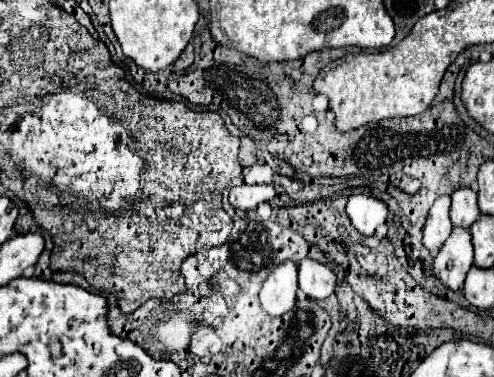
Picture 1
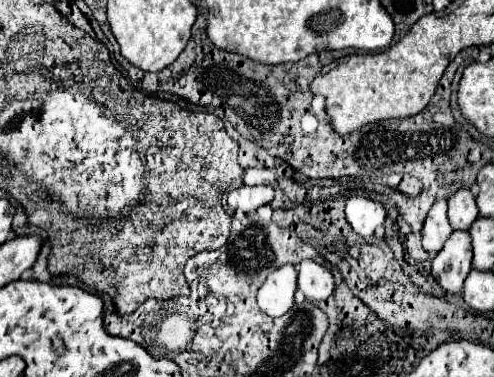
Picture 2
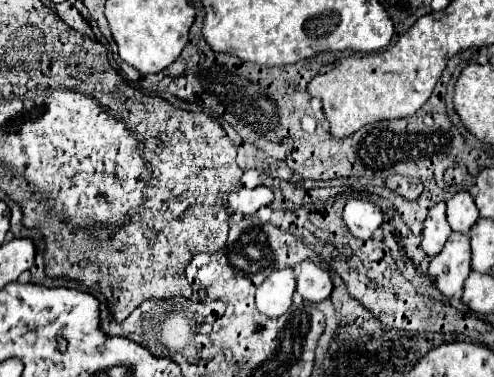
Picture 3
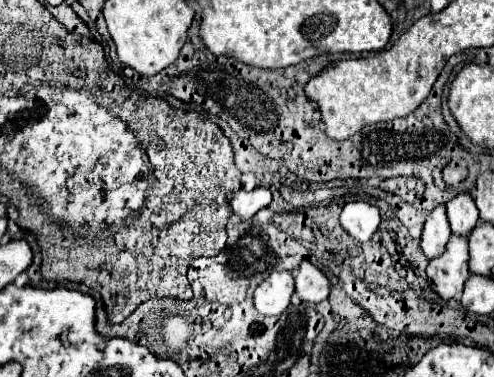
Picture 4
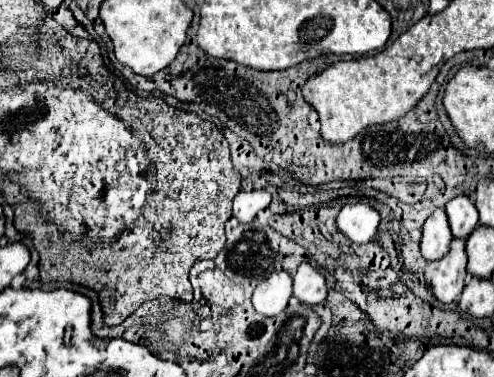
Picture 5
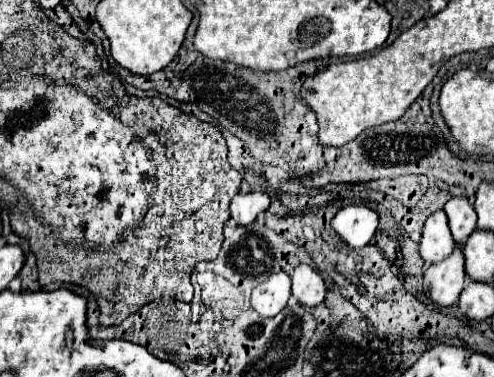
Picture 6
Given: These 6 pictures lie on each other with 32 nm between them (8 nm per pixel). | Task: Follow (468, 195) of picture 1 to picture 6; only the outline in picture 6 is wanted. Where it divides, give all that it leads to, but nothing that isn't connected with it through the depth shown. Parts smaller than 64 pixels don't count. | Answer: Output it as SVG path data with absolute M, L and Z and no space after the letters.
M458 196L446 202L444 212L448 216L454 240L464 244L464 240L468 240L468 236L476 230L476 210L468 202L468 198Z

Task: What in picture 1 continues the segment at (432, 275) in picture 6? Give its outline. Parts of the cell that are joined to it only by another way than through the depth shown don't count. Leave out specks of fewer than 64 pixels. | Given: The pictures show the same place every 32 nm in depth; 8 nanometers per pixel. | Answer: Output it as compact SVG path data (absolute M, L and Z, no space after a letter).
M454 228L438 256L434 258L434 274L450 290L460 290L464 286L466 272L474 264L474 252L470 242L470 232L464 228Z

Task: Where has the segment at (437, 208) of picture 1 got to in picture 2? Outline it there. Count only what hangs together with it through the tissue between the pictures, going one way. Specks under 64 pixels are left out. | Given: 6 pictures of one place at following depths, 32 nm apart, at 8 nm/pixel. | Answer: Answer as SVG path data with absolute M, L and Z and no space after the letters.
M438 198L434 206L430 208L424 228L422 228L422 246L430 252L436 254L444 246L444 240L452 234L452 226L448 224L448 198Z

